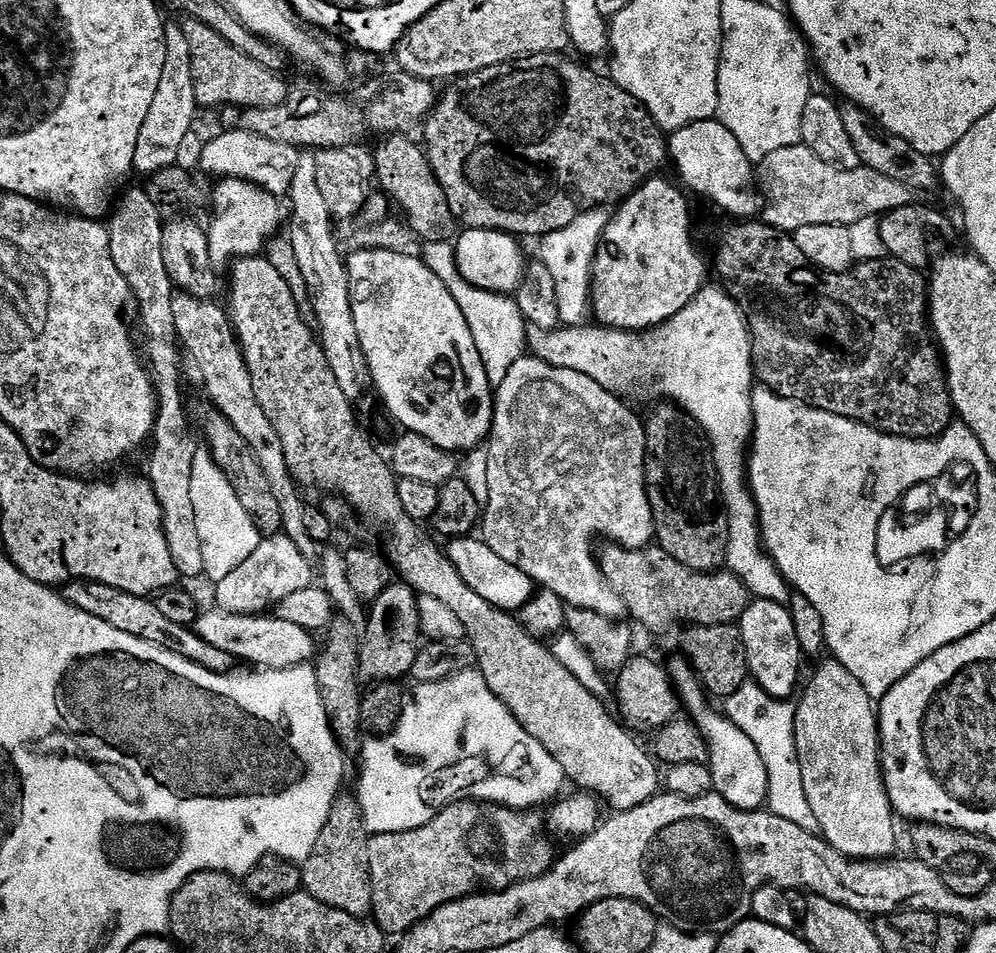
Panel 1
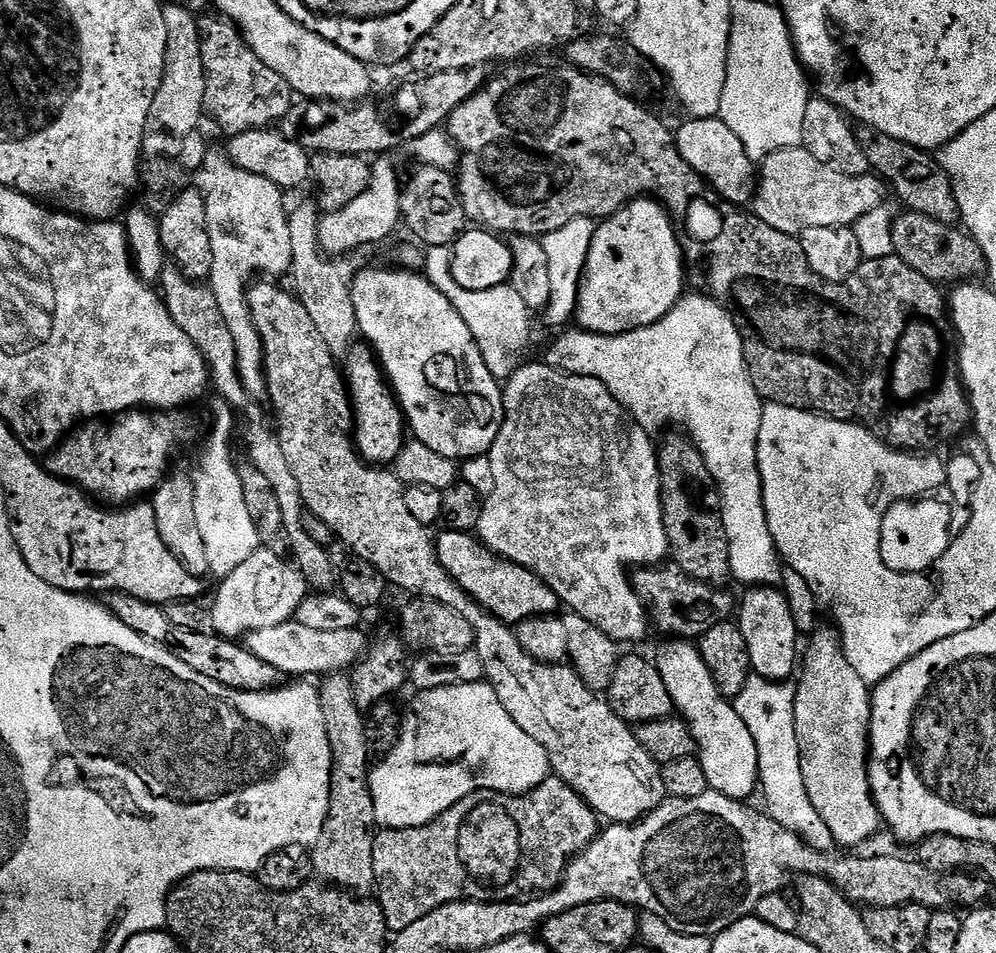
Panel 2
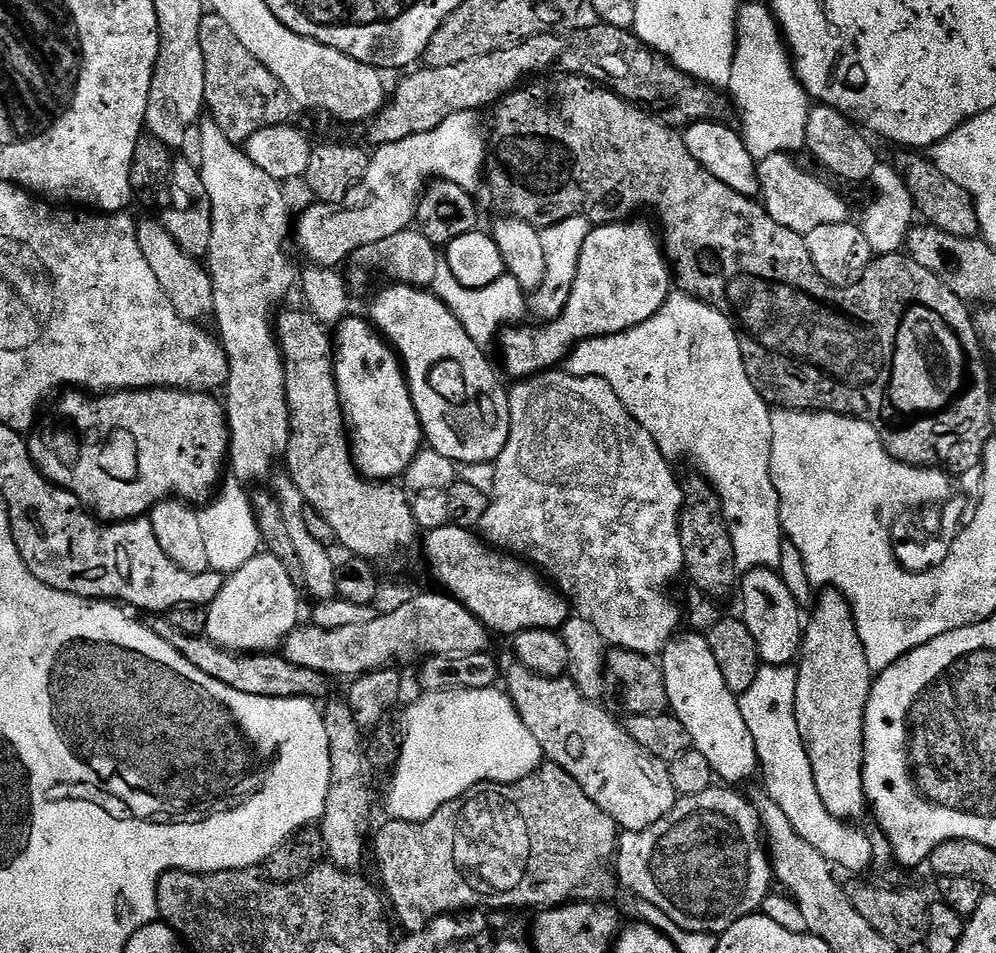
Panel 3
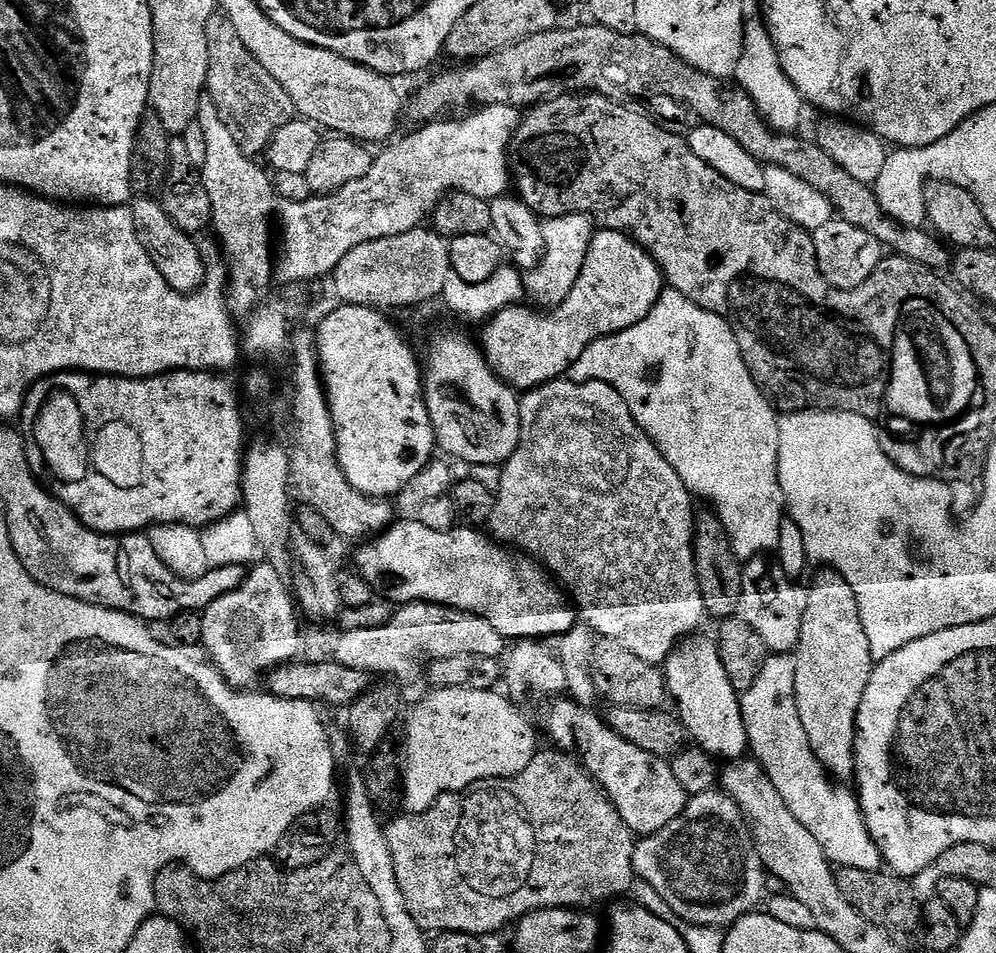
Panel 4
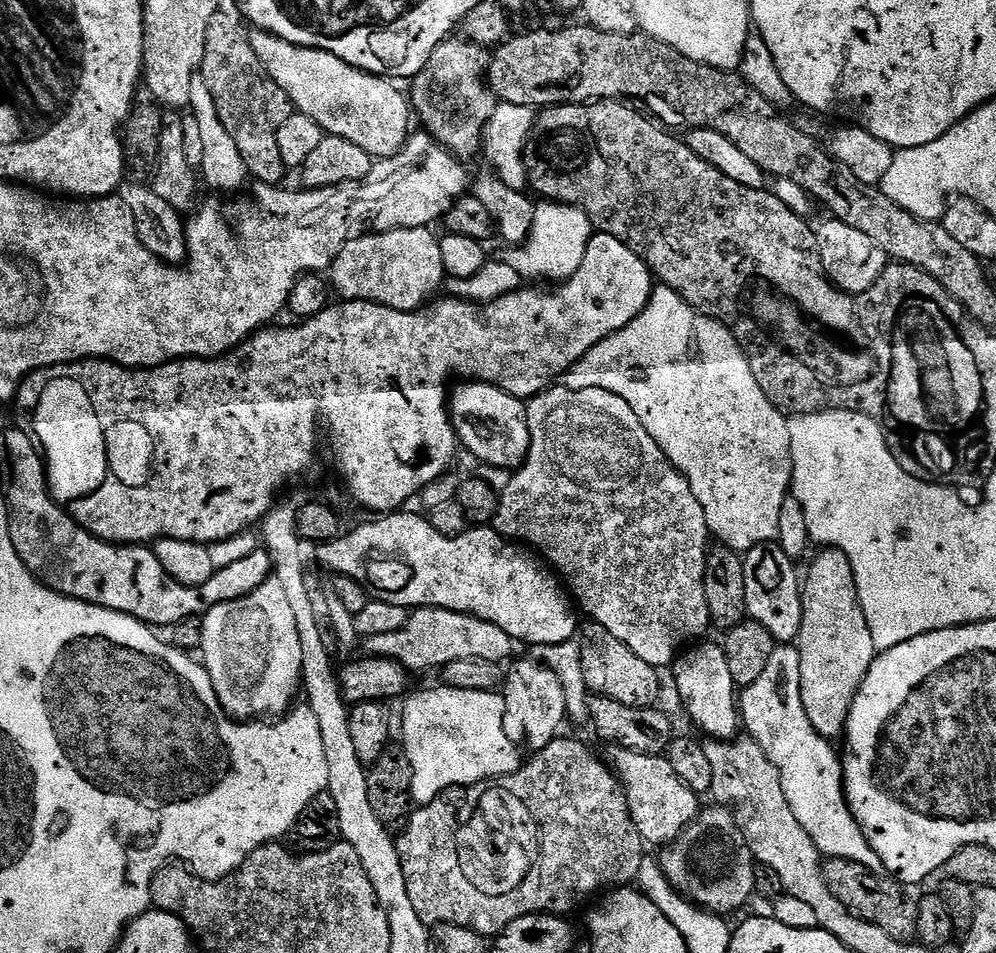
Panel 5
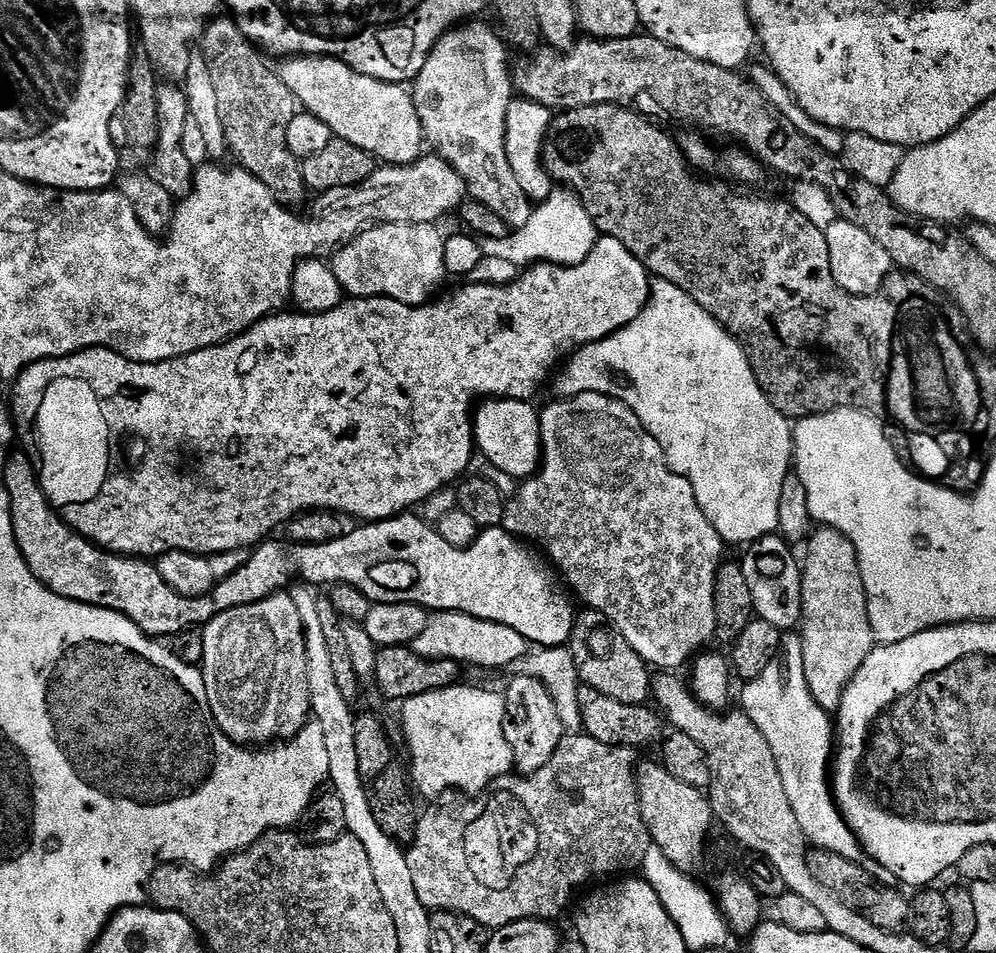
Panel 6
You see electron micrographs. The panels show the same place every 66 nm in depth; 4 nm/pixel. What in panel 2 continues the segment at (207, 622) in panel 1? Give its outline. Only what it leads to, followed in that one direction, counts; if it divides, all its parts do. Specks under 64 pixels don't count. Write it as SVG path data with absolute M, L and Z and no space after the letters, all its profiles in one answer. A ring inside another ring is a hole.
M296 619L282 622L278 626L266 626L262 630L254 630L246 637L246 647L250 654L258 654L262 662L269 663L280 672L284 678L323 678L331 676L333 672L347 673L354 665L360 661L366 651L366 639L360 628L350 630L323 631L314 630L307 626L302 626Z

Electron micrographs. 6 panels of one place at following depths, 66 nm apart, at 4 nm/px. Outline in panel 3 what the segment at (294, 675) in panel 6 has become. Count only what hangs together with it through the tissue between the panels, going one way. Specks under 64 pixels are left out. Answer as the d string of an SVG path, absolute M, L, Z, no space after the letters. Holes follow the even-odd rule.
M258 554L246 566L231 573L222 586L222 594L207 605L208 639L220 648L237 654L268 654L279 649L285 638L301 623L301 593L290 582L286 566L278 558Z

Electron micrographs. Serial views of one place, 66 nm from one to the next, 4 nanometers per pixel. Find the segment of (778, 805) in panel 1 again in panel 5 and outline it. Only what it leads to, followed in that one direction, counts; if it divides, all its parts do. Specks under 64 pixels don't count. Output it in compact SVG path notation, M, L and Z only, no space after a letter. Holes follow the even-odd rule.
M780 644L765 672L754 686L743 689L738 696L738 711L747 735L765 751L766 758L782 778L782 790L786 790L786 802L802 822L806 834L820 849L820 855L834 860L858 862L870 870L870 874L885 875L884 863L866 842L854 814L848 809L844 795L844 766L841 757L832 747L833 741L820 736L806 716L800 693L800 649L792 644Z

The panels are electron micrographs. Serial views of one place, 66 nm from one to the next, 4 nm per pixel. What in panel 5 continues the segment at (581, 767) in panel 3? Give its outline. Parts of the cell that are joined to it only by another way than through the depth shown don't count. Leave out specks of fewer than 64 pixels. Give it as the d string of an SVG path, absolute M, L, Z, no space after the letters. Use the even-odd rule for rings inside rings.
M623 750L617 751L615 755L614 771L624 787L630 818L638 834L649 845L671 845L702 811L701 797L690 790L690 786L686 786L678 774L674 774L674 766L670 766L667 755L651 756Z

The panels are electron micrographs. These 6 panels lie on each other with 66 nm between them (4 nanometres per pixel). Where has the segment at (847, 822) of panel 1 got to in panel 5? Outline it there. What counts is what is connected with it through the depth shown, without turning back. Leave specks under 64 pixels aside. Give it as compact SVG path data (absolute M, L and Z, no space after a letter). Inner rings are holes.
M826 548L817 551L817 556L811 557L812 565L808 568L808 576L802 580L802 595L800 601L804 607L802 614L802 626L800 627L800 635L798 637L798 647L800 649L800 693L802 694L802 706L806 706L806 716L810 718L810 722L814 726L814 730L818 730L820 736L825 736L827 740L835 741L837 738L843 737L844 730L848 726L848 715L852 709L854 698L858 694L858 690L862 686L862 682L866 678L866 674L870 670L870 666L876 661L878 655L874 646L874 638L870 638L870 626L866 626L866 614L862 614L862 606L858 598L858 590L854 582L854 570L850 566L850 558L846 558L846 554L842 554L837 548Z

